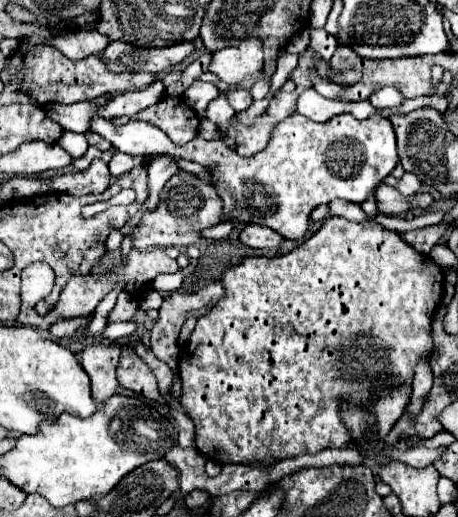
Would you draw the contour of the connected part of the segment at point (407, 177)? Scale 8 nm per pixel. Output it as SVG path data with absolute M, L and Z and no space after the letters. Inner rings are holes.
M404 173L402 179L398 179L394 185L396 185L396 189L398 189L402 195L414 195L414 193L420 191L422 181L420 181L414 173Z

